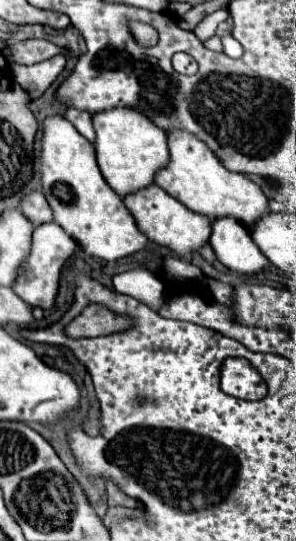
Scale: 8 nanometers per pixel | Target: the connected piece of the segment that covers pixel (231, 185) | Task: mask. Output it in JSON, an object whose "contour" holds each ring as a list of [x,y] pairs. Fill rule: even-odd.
{"contour":[[[185,130],[167,132],[169,138],[169,162],[155,174],[155,184],[185,204],[189,210],[197,214],[205,214],[211,220],[221,216],[233,216],[245,226],[255,224],[263,212],[267,212],[267,196],[249,180],[249,176],[227,170],[219,158],[209,150],[209,146],[197,136]]]}

